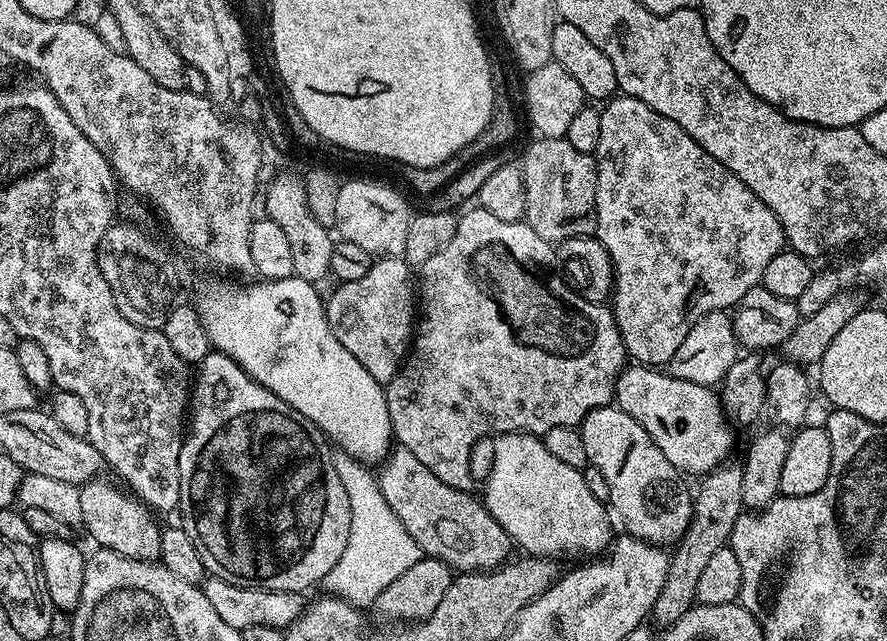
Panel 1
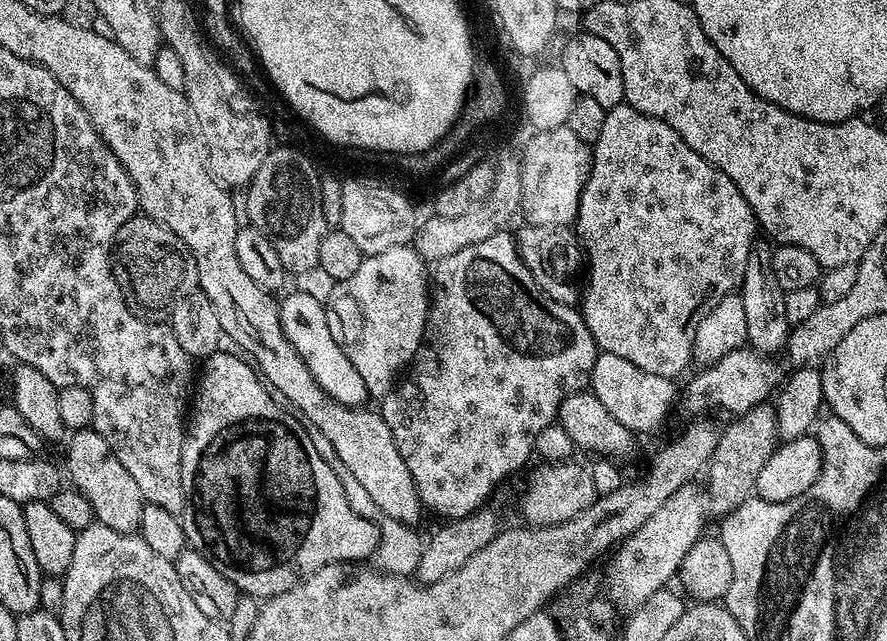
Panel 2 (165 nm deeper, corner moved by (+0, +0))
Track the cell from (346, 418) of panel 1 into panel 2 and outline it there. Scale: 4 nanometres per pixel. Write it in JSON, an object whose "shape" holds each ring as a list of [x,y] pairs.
{"shape":[[[295,290],[289,292],[285,300],[279,301],[280,321],[286,338],[292,343],[302,362],[306,362],[310,374],[314,374],[314,382],[318,382],[318,386],[322,386],[322,390],[330,394],[330,398],[351,408],[361,407],[369,399],[366,382],[362,382],[358,370],[354,370],[354,365],[350,363],[350,358],[342,354],[342,346],[334,342],[334,334],[330,334],[330,322],[326,318],[325,305],[320,304],[318,298],[310,298],[310,294]]]}

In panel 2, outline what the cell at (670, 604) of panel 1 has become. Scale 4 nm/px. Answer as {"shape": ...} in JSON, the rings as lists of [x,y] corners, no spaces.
{"shape":[[[771,403],[756,404],[750,410],[739,413],[736,420],[727,429],[723,429],[718,446],[714,450],[712,460],[708,463],[706,477],[708,476],[708,488],[706,487],[706,508],[716,518],[723,518],[756,491],[758,482],[758,470],[770,458],[770,454],[778,447],[776,434],[776,409]]]}

